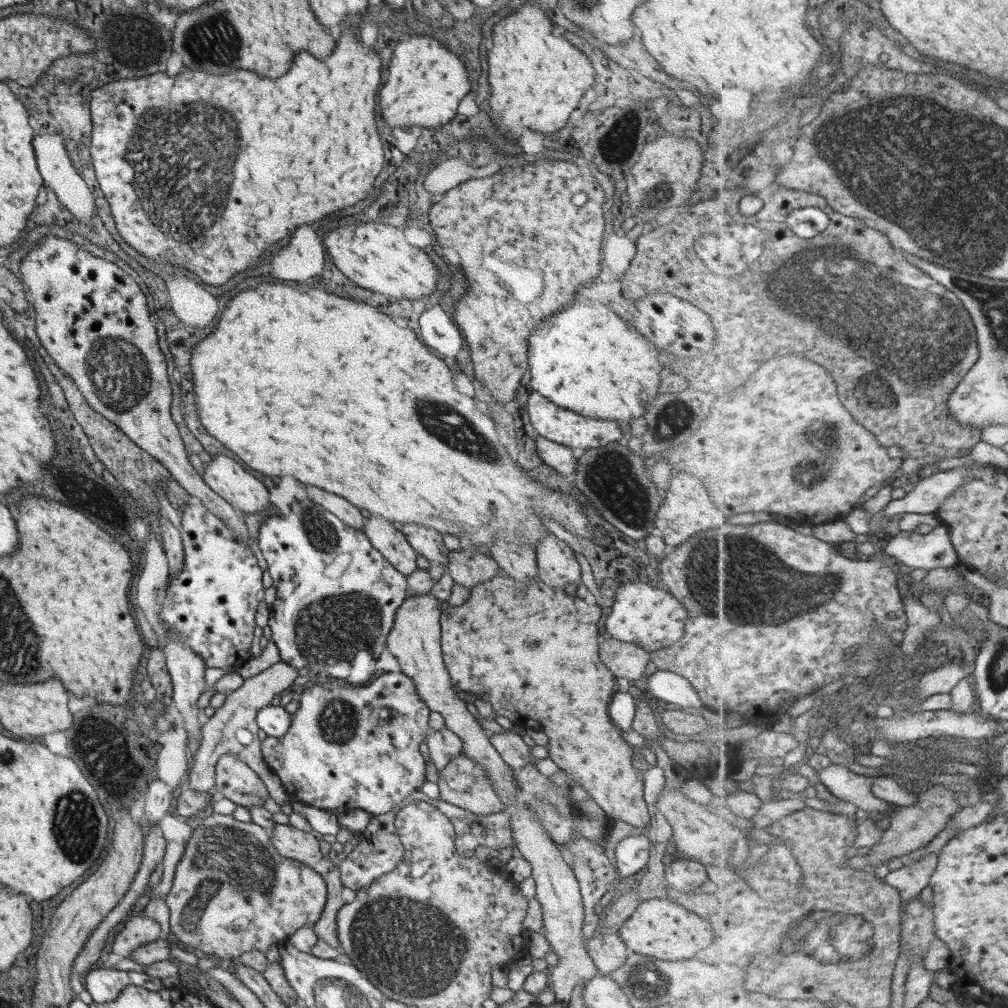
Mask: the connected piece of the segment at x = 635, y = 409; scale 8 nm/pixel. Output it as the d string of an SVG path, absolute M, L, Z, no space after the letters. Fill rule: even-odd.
M576 298L565 310L537 325L529 335L526 359L530 374L529 386L549 402L587 418L624 420L644 416L658 394L657 386L662 375L659 350L645 340L641 333L627 326L625 320L593 306L583 298Z

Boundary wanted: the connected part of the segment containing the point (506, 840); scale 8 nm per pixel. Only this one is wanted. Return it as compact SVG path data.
M419 790L414 794L409 794L407 798L403 798L400 806L408 806L413 801L429 803L447 817L449 823L451 823L451 827L453 827L453 846L455 847L455 853L457 855L460 855L461 857L464 856L465 858L472 857L474 849L477 848L477 846L486 846L489 849L490 856L494 856L497 849L505 847L511 847L514 856L519 856L519 852L514 848L514 840L512 840L509 811L503 810L485 816L474 815L472 812L458 808L443 800L431 800L431 798L427 798L427 796L422 794Z

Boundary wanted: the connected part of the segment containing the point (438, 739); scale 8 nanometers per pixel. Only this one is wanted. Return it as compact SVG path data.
M447 728L432 730L424 739L430 762L439 774L450 760L462 752L461 740Z

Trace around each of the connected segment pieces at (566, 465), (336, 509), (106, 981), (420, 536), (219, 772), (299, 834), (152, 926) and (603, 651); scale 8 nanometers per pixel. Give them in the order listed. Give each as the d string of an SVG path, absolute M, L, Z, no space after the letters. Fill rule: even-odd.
M537 435L535 439L535 448L537 457L548 467L553 468L555 472L567 476L574 474L577 467L577 458L572 456L571 449L562 444L557 444Z
M305 486L306 497L315 504L328 510L333 516L336 516L351 528L362 530L362 526L365 521L365 514L359 509L355 508L347 500L341 500L339 496L333 496L329 492L321 492L319 488L311 488L311 486Z
M110 966L92 969L86 974L84 989L88 992L93 1002L103 1004L111 1002L126 986L135 984L131 982L131 971L115 970Z
M412 522L399 526L399 530L415 554L423 556L431 564L443 564L443 566L448 564L448 550L441 541L441 534L436 530L423 528Z
M222 754L217 760L214 793L245 808L262 807L268 798L262 780L234 754Z
M278 823L270 830L273 846L282 857L303 863L318 875L325 875L339 863L338 856L321 854L318 840L310 833L297 830L289 824Z
M132 912L126 919L123 928L114 937L111 952L128 958L138 946L143 946L161 938L160 926L152 918L140 912Z
M602 635L597 646L599 661L611 675L632 683L641 680L645 666L649 664L649 653L635 644L621 642L611 636Z

